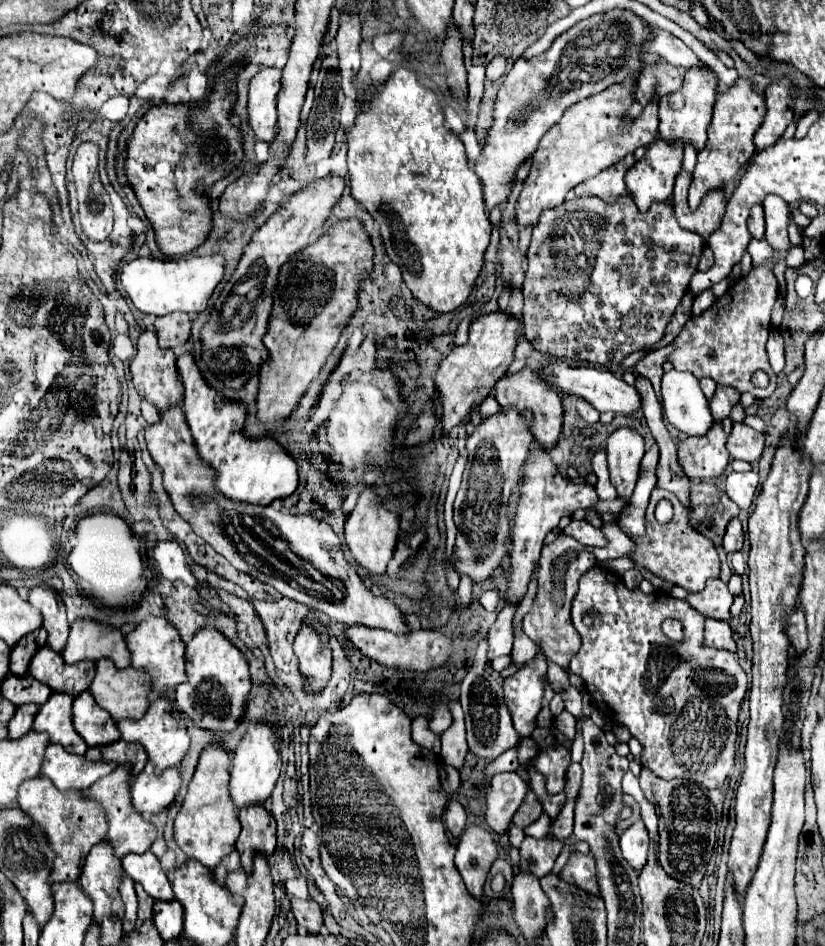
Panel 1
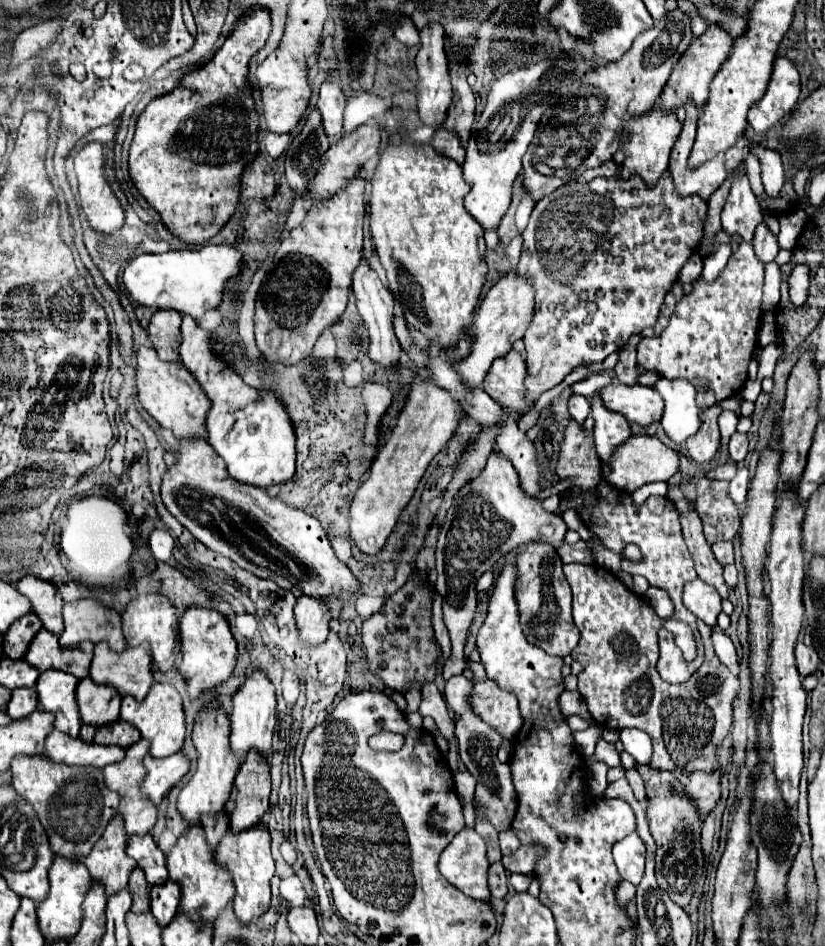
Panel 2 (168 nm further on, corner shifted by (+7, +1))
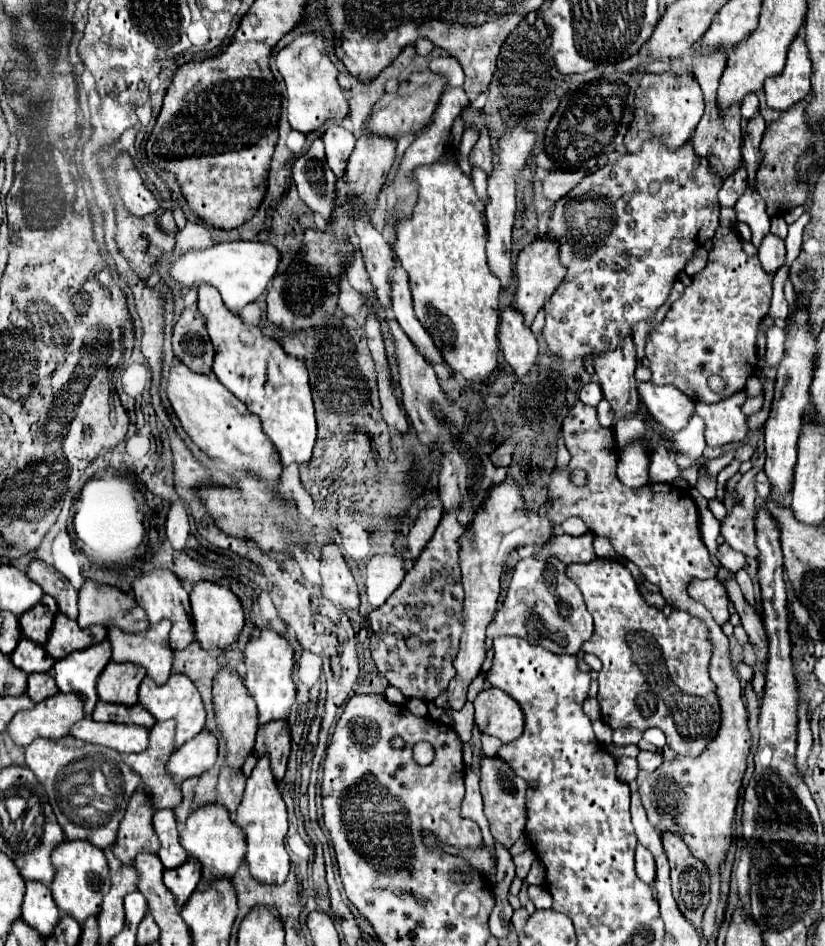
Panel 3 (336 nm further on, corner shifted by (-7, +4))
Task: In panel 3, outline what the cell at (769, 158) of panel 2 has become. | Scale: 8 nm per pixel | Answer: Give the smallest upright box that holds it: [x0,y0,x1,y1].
[740,96,760,120]

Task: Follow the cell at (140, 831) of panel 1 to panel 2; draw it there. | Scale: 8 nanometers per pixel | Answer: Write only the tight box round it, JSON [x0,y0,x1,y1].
[104,739,158,835]

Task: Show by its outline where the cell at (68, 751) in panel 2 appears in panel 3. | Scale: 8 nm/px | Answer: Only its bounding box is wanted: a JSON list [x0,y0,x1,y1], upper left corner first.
[70,718,148,754]

